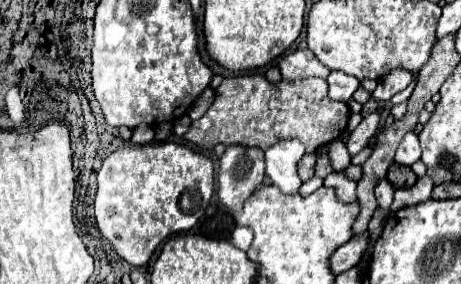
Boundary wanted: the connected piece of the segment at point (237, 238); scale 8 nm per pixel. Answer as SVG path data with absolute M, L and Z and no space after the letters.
M236 227L234 233L232 233L232 239L230 243L242 251L248 251L250 243L252 243L252 229L246 229L246 227Z

